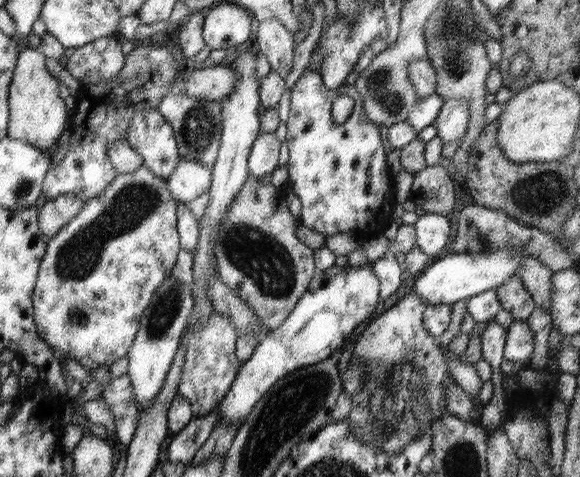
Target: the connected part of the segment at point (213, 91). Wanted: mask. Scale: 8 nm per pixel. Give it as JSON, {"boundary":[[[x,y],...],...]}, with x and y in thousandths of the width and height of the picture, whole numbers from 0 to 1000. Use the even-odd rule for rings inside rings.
{"boundary":[[[395,138],[340,140],[316,164],[316,189],[322,201],[360,212],[381,212],[405,187],[405,145]]]}

